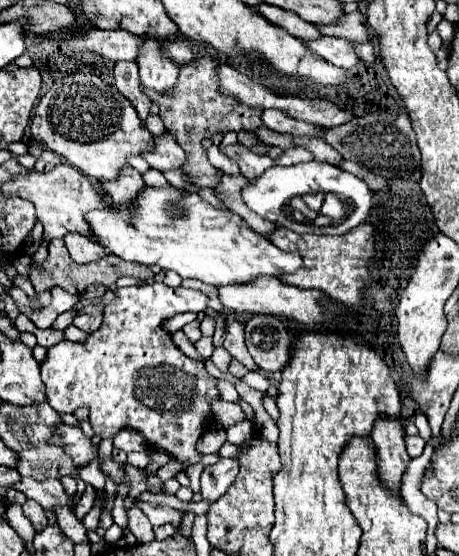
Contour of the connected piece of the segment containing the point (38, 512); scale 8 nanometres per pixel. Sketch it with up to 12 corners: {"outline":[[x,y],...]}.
{"outline":[[37,501],[23,503],[25,517],[35,531],[45,529],[49,523],[43,507]]}

